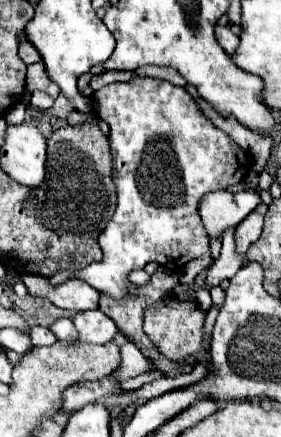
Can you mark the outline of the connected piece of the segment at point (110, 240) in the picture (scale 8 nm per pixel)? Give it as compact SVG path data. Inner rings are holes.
M145 78L143 82L115 82L103 86L93 94L93 110L110 128L109 146L113 156L112 178L117 186L117 210L99 236L103 262L93 262L85 270L77 272L59 272L49 278L49 282L57 286L69 278L81 278L95 290L121 300L127 294L125 286L129 284L127 274L131 270L157 262L167 270L177 272L187 262L209 256L209 238L197 210L199 202L209 192L239 184L243 174L249 172L251 162L249 156L243 154L243 150L223 130L211 124L185 88L169 82Z

